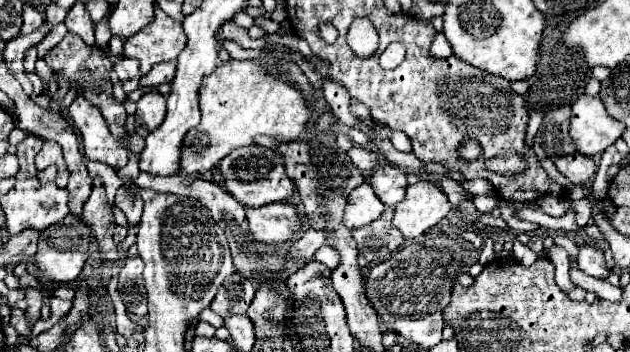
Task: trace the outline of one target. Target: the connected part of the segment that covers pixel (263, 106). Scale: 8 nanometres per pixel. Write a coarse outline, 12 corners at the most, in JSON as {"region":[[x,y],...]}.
{"region":[[251,60],[199,88],[179,174],[213,170],[257,136],[297,140],[303,94]]}

